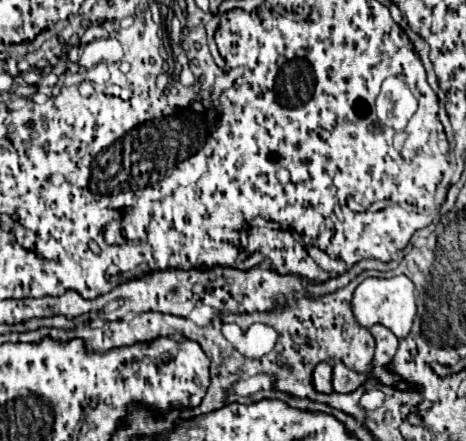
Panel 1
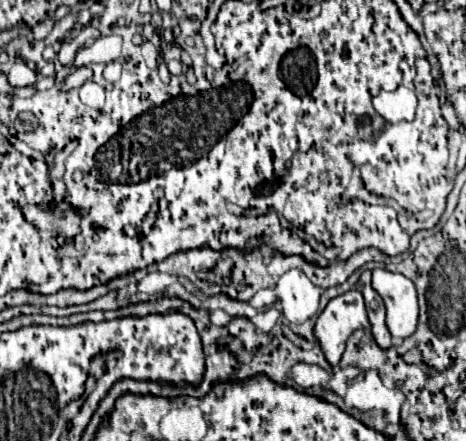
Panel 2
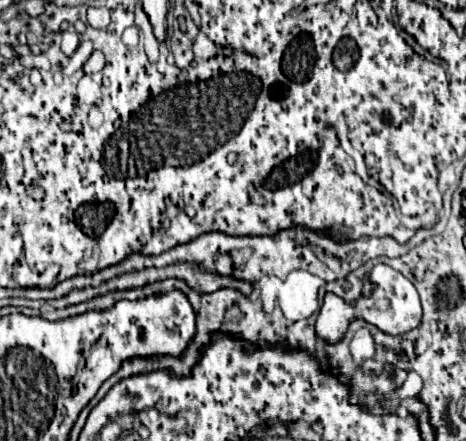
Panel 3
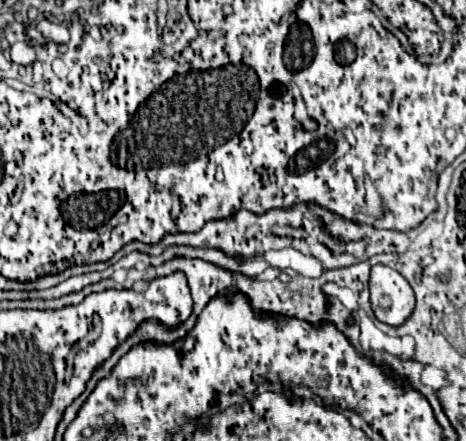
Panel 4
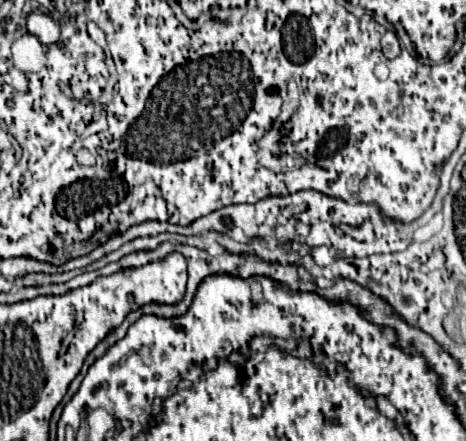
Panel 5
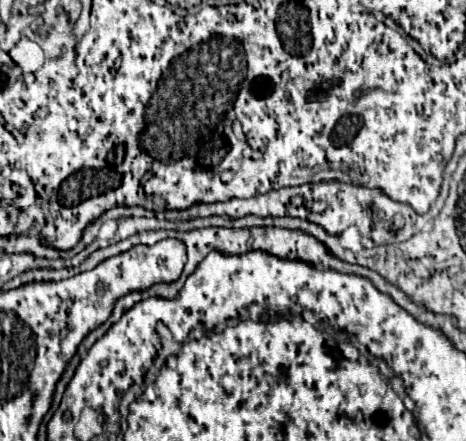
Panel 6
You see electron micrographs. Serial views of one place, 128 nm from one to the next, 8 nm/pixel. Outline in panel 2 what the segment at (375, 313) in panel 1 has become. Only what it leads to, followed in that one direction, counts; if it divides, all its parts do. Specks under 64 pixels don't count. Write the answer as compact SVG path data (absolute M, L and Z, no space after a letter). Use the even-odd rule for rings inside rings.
M374 268L372 286L380 292L384 300L386 326L392 338L410 336L418 324L418 300L414 284L402 274L384 268ZM358 290L332 298L320 312L314 326L314 336L332 366L338 366L338 356L344 352L348 336L358 328L370 328L364 296Z

